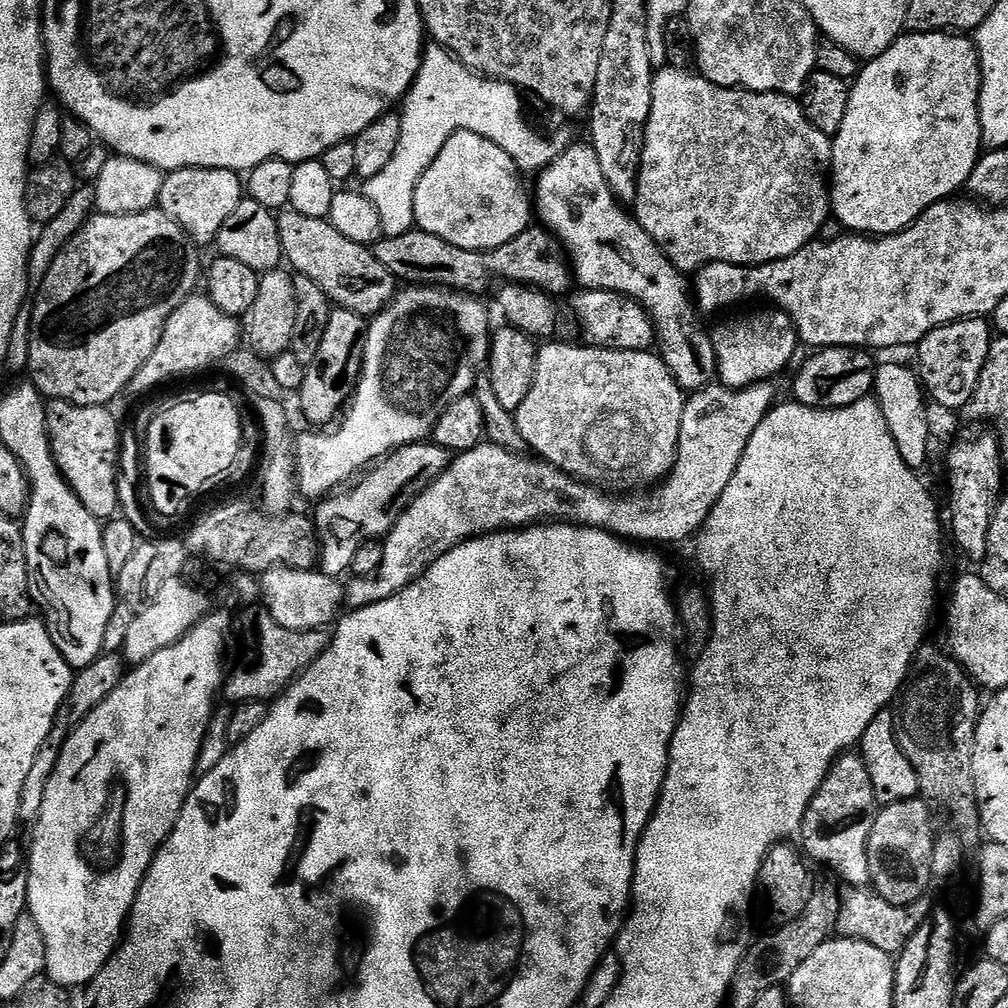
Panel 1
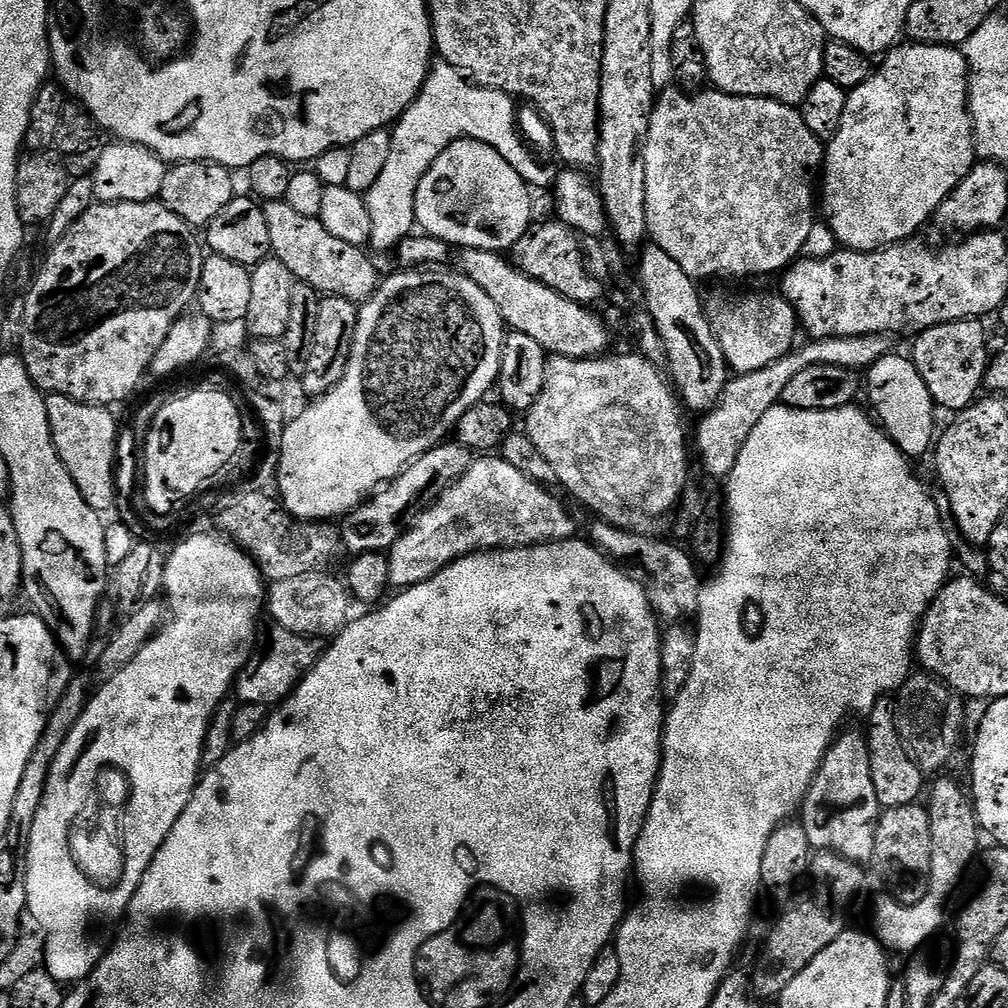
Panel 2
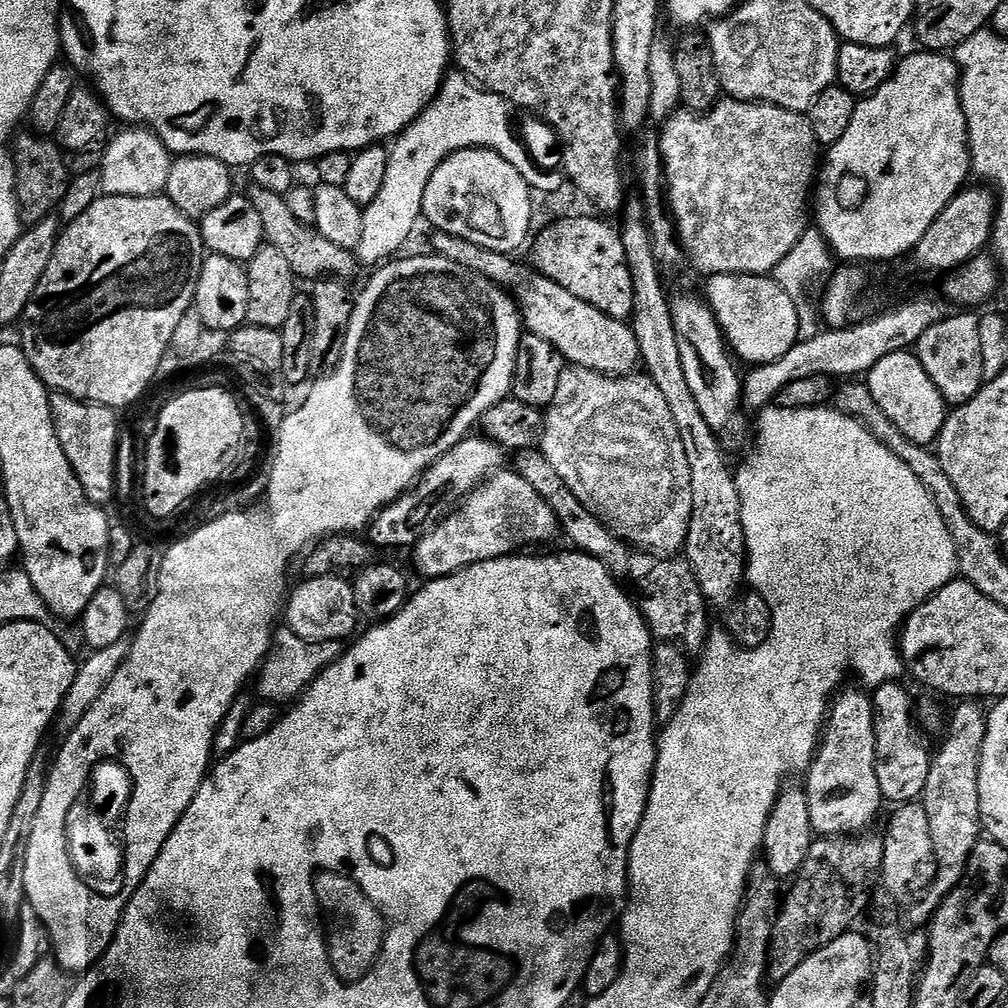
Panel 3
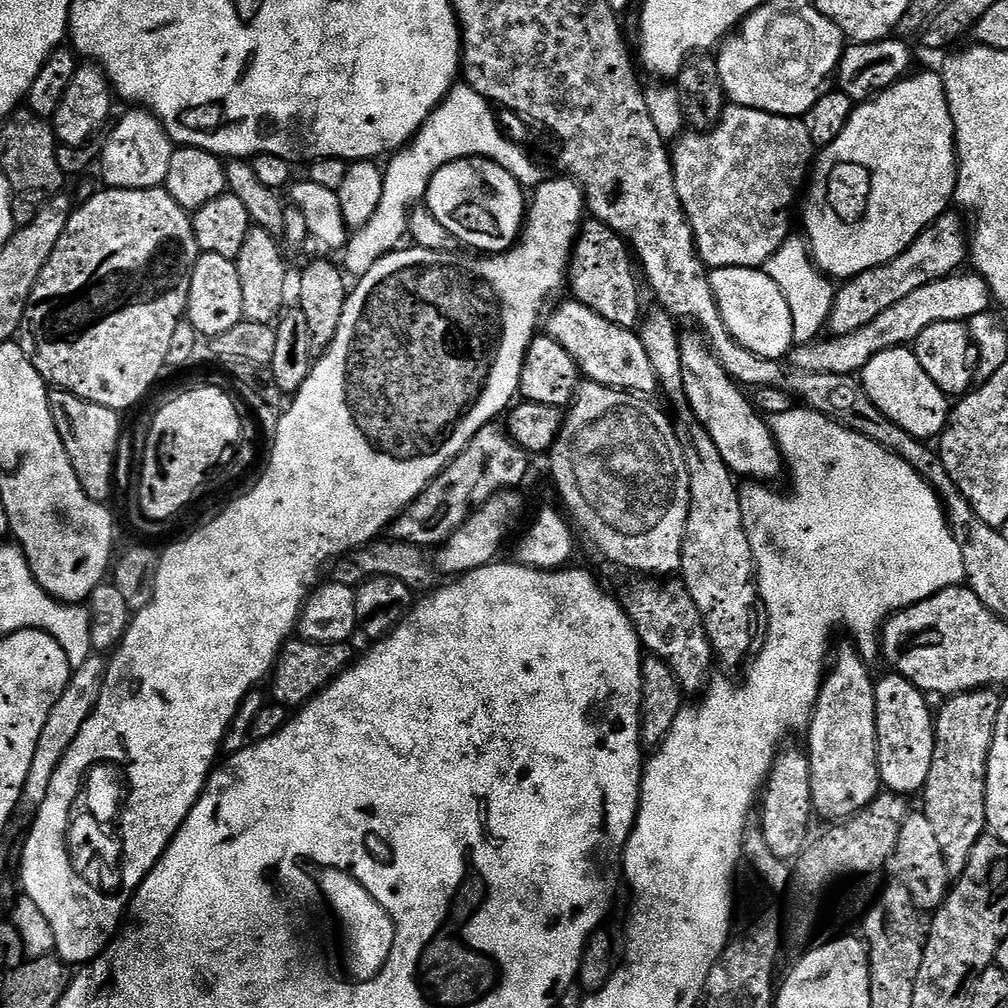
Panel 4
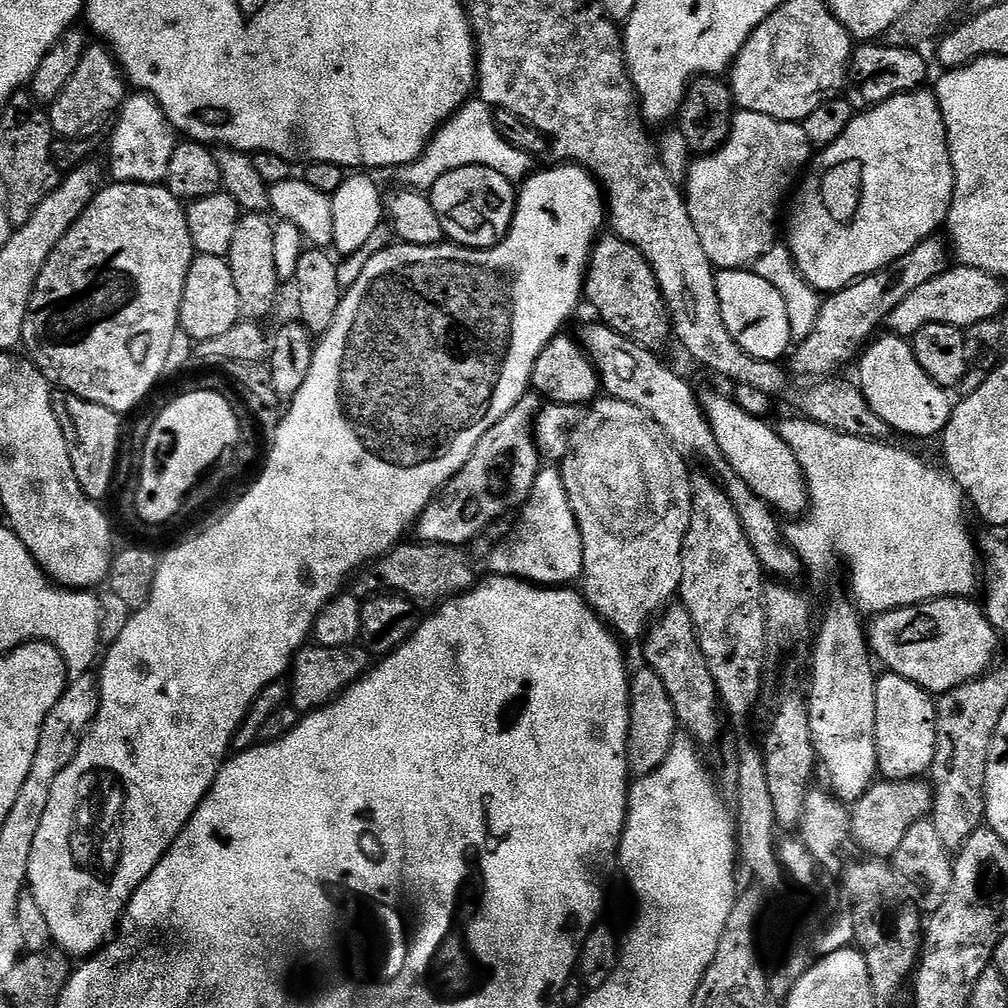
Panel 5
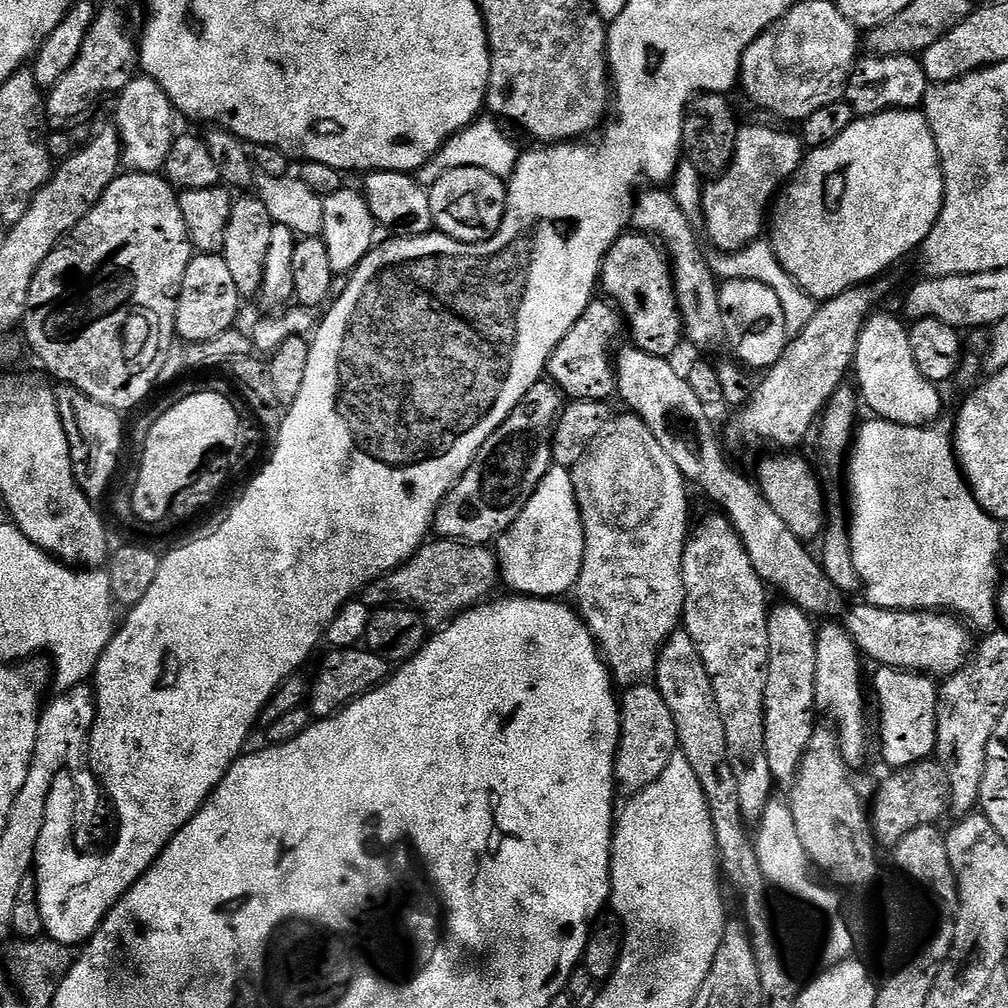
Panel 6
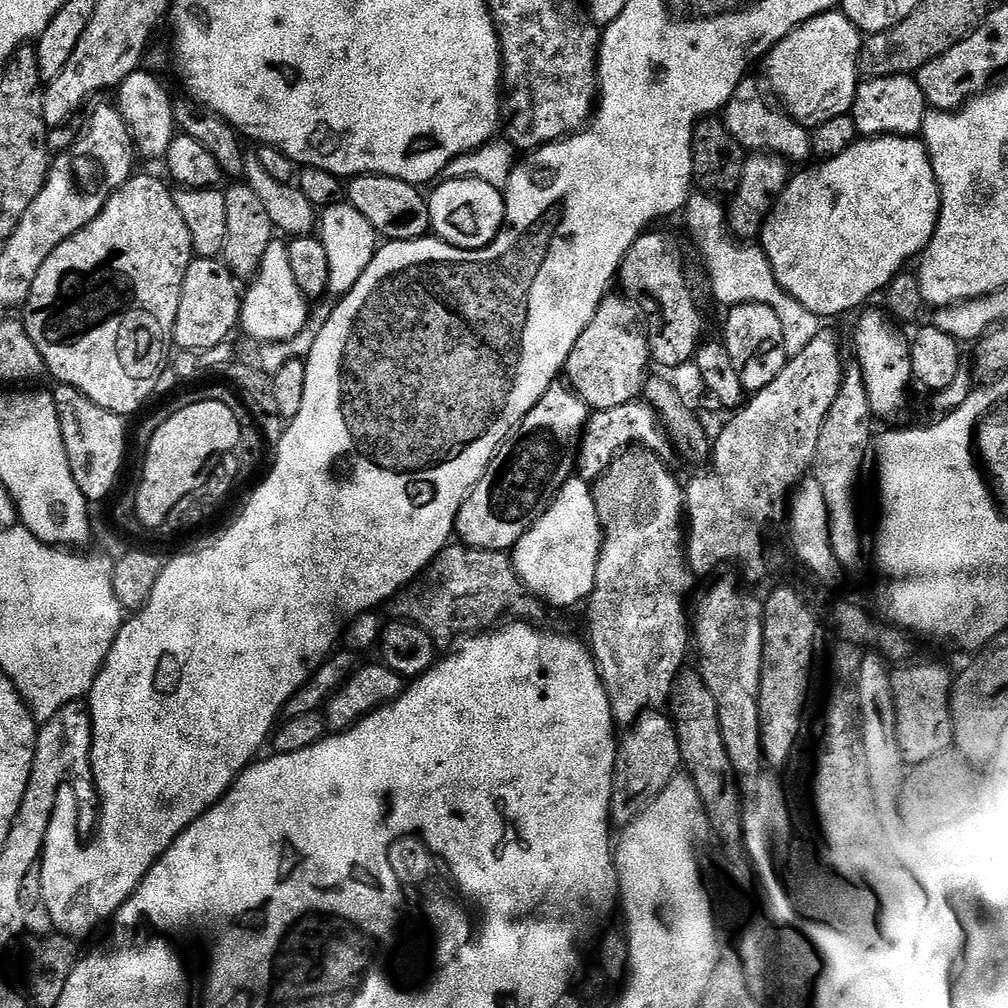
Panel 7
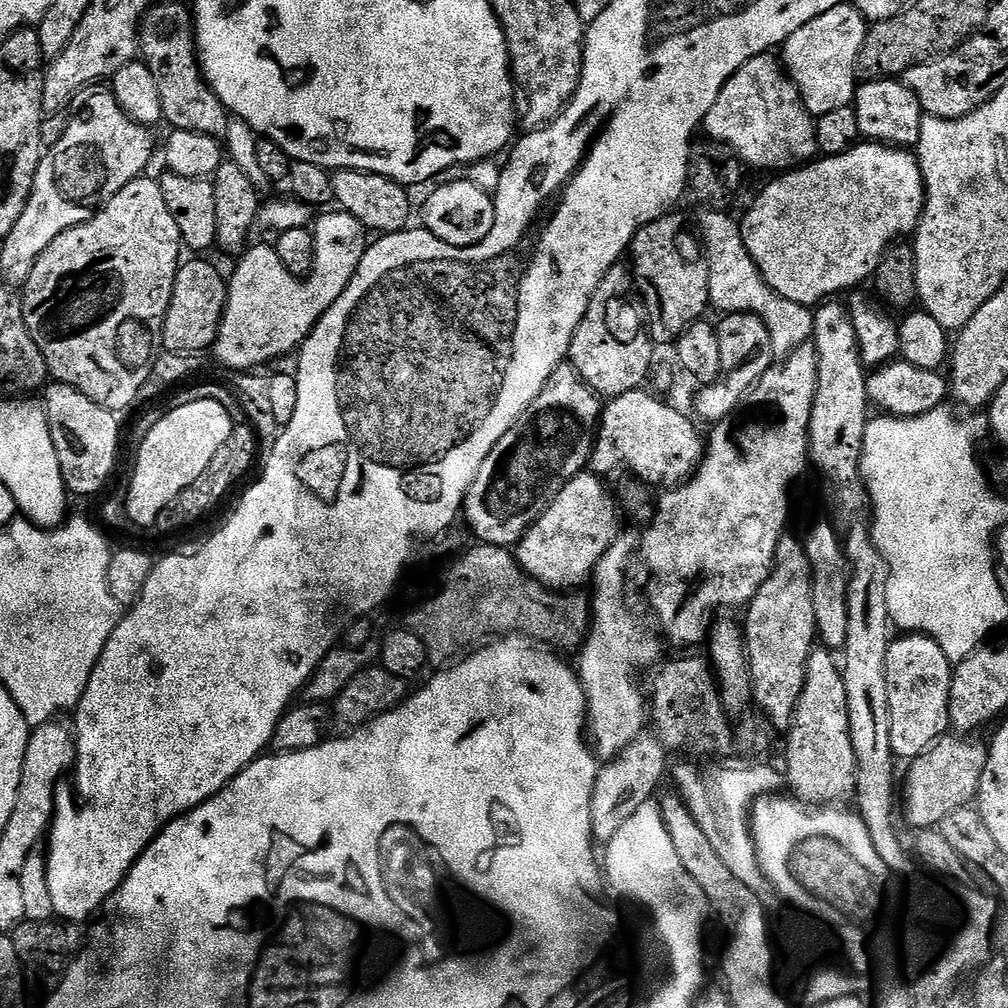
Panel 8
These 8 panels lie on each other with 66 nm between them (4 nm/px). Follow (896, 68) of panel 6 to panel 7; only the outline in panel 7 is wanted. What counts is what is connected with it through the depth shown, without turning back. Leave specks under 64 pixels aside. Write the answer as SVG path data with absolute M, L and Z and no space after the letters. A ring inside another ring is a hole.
M869 75L857 83L850 115L856 123L857 133L871 138L879 134L919 133L924 126L924 116L929 110L928 99L922 94L922 86L918 86L915 75Z

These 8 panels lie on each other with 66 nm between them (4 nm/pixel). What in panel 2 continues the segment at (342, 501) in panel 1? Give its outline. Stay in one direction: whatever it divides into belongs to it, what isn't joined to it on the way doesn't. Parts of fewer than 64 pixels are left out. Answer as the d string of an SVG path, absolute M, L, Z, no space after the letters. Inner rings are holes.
M445 442L437 448L431 448L426 454L412 461L401 470L399 476L389 480L375 494L369 495L360 507L343 517L344 528L339 529L343 547L352 554L361 552L384 552L398 542L400 533L405 527L404 515L423 498L427 492L435 493L456 480L465 472L474 459L473 453L459 442Z

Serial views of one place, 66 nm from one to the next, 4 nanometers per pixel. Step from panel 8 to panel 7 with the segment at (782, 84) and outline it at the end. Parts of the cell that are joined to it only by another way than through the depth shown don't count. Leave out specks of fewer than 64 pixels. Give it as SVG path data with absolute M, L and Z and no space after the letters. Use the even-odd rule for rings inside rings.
M751 78L741 80L722 109L724 125L730 130L736 143L748 150L774 152L789 161L811 157L813 151L809 129L801 121L792 119L787 111L781 110L771 99L768 101L764 97L765 89L761 88Z

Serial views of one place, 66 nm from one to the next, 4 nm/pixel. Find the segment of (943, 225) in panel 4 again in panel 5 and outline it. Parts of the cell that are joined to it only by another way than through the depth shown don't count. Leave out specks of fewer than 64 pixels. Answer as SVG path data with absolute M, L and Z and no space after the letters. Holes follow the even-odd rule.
M923 240L918 246L914 246L914 250L910 250L910 254L902 254L902 258L898 258L888 267L847 284L841 292L831 293L820 305L818 322L814 322L810 338L799 341L797 348L800 349L791 353L791 371L797 377L800 375L812 376L808 378L828 378L839 373L836 371L843 364L850 363L852 359L853 363L861 349L877 335L876 327L887 321L888 315L892 313L894 306L898 306L898 302L906 302L906 297L914 294L918 286L926 286L926 282L948 271L950 248L941 240Z

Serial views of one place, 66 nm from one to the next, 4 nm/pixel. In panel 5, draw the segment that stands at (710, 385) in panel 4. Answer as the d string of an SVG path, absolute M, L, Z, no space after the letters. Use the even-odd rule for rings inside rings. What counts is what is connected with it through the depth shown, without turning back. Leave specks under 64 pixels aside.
M720 392L703 393L702 407L704 417L708 419L708 425L714 434L714 442L718 442L718 450L722 450L722 454L726 458L726 462L730 462L734 474L738 474L738 478L742 478L742 482L746 482L746 486L750 486L750 490L754 490L754 494L758 494L758 498L765 500L768 507L781 517L803 517L810 507L808 484L804 481L802 466L798 466L798 458L794 458L794 450L790 450L787 442L780 437L779 431L775 427L771 428L768 420L759 420L746 414L746 410L742 410L742 406L738 406L731 395L723 396Z

